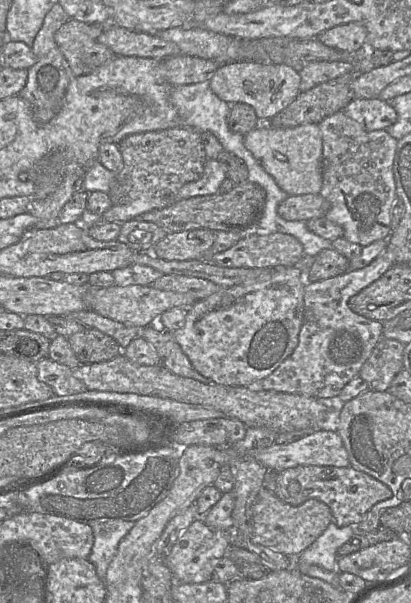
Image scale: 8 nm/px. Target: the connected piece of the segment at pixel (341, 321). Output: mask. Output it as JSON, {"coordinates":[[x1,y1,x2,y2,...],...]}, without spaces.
{"coordinates":[[386,249,362,269,307,282,304,287,303,322,297,347,279,367,254,387,317,399,338,396,350,380,359,376,362,365,383,336,383,323,353,312,348,306,349,299,379,279,395,263,392,252]]}

